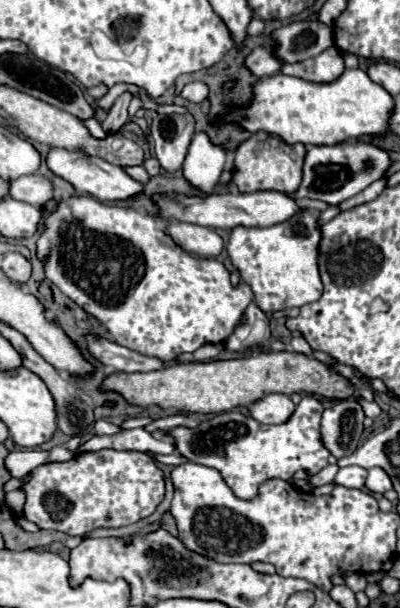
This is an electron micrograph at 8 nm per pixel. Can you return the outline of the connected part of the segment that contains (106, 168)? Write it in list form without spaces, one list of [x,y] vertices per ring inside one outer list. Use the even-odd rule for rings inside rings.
[[[50,148],[48,156],[46,156],[46,164],[48,168],[68,180],[78,194],[90,194],[102,202],[110,202],[110,200],[126,200],[134,194],[138,194],[142,190],[142,184],[132,180],[122,168],[98,158],[98,156],[88,156],[82,150],[66,150],[66,148]]]

